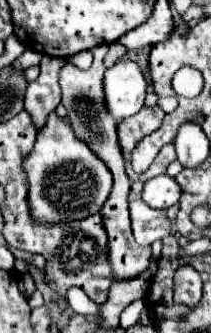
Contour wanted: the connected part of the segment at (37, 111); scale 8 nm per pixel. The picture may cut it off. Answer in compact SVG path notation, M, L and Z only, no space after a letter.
M42 56L40 62L40 76L36 82L30 82L24 98L24 110L32 116L32 124L36 132L40 132L46 124L48 114L60 104L60 86L58 74L60 68L66 64L64 58Z

